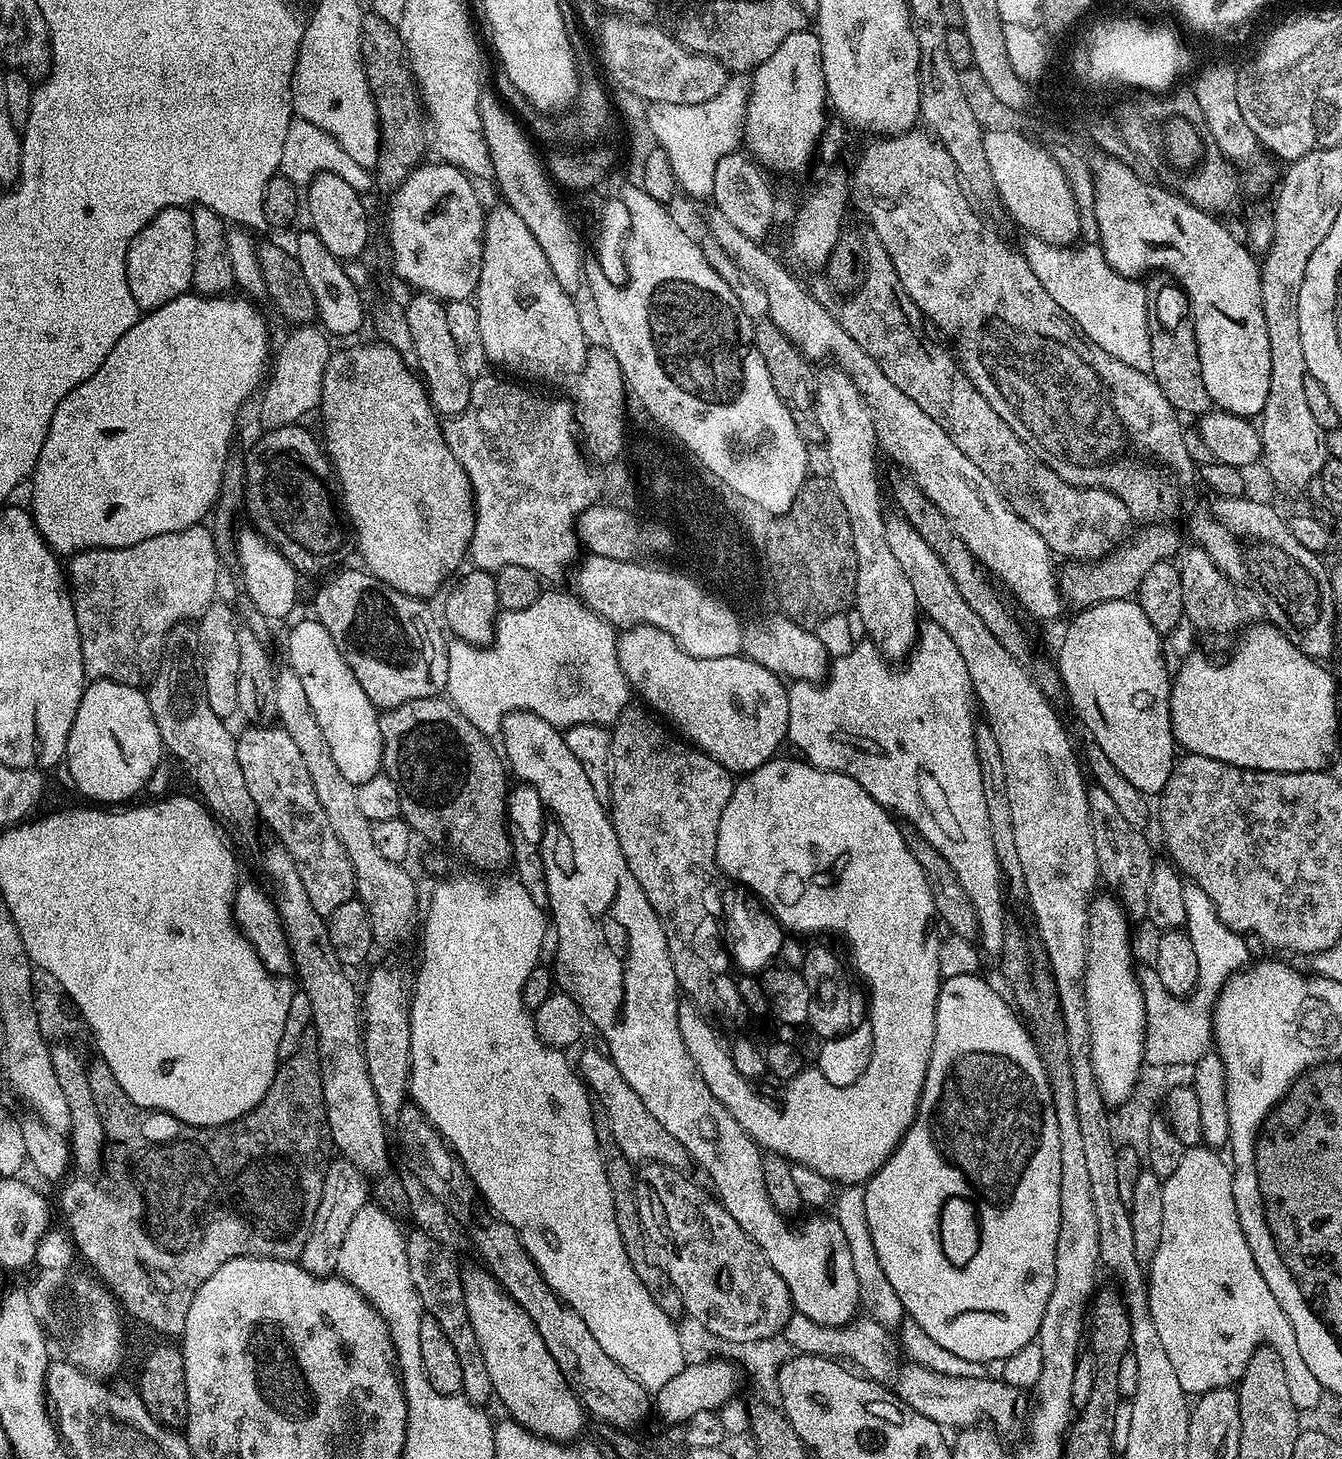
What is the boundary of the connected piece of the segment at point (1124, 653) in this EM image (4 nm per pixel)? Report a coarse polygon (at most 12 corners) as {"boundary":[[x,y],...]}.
{"boundary":[[1132,598],[1077,611],[1060,681],[1126,782],[1178,745],[1162,634]]}

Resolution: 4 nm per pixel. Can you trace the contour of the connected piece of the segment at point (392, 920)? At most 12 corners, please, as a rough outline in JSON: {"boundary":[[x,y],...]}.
{"boundary":[[277,667],[275,719],[368,907],[377,945],[408,939],[416,884],[377,850],[356,784],[330,754],[302,678]]}

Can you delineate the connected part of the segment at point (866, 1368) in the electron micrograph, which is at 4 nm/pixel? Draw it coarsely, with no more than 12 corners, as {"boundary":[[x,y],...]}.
{"boundary":[[794,1312],[782,1338],[801,1355],[854,1360],[893,1383],[902,1352],[867,1316],[824,1327]]}

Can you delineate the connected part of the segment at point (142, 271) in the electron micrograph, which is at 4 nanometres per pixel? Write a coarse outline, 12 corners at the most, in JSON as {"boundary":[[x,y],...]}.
{"boundary":[[164,208],[128,244],[141,313],[192,288],[194,222]]}

